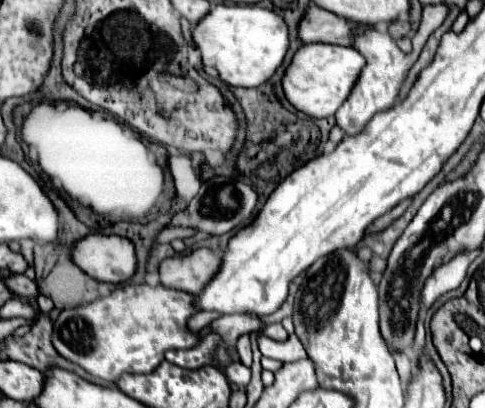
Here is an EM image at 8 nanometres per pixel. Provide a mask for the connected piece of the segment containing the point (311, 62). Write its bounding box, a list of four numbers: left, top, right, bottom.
[282,43,366,117]

